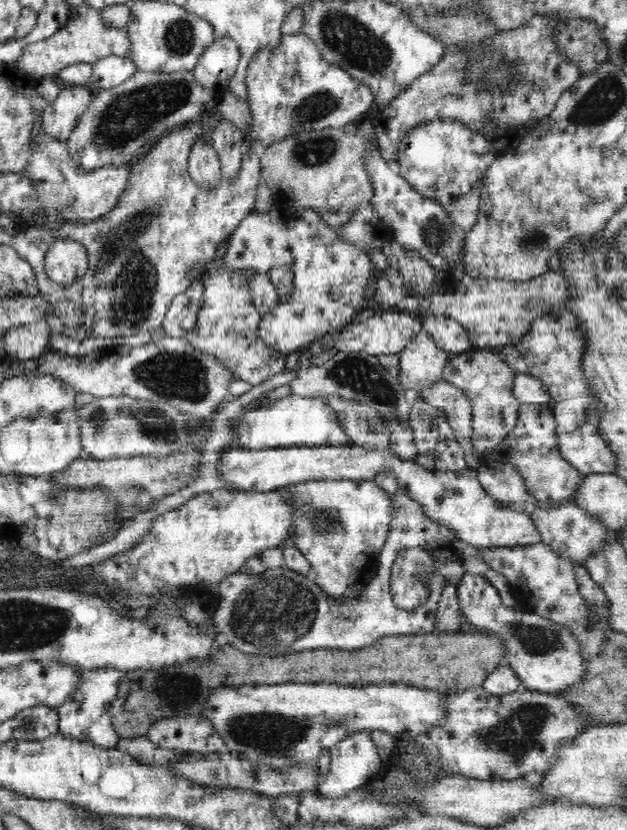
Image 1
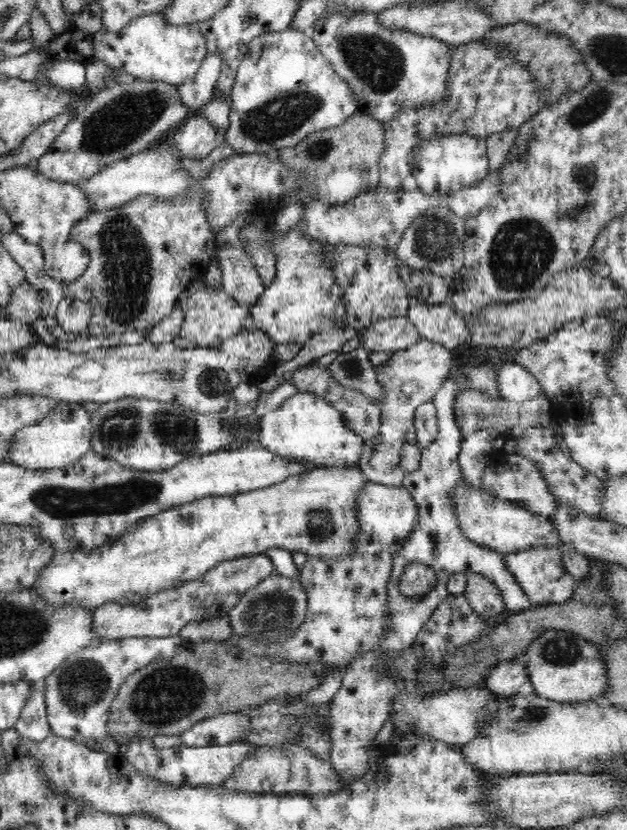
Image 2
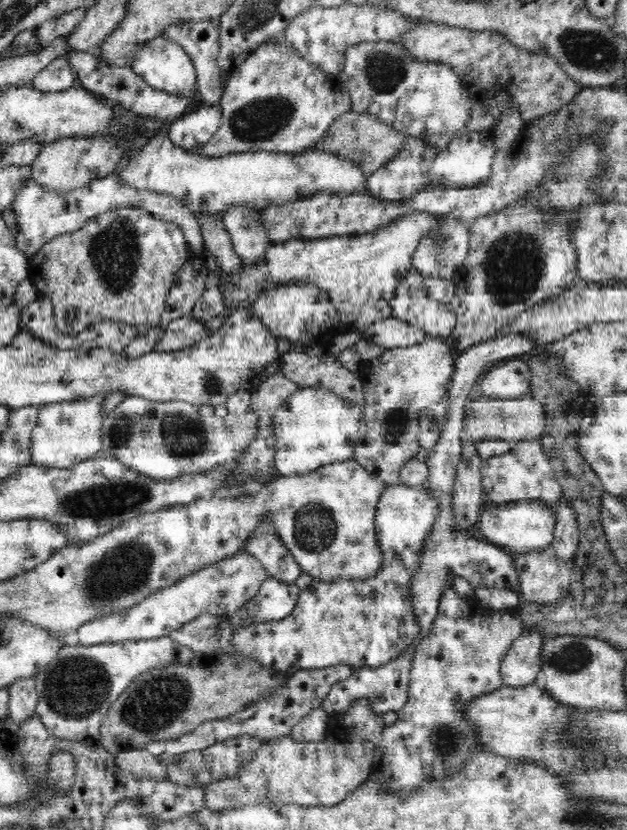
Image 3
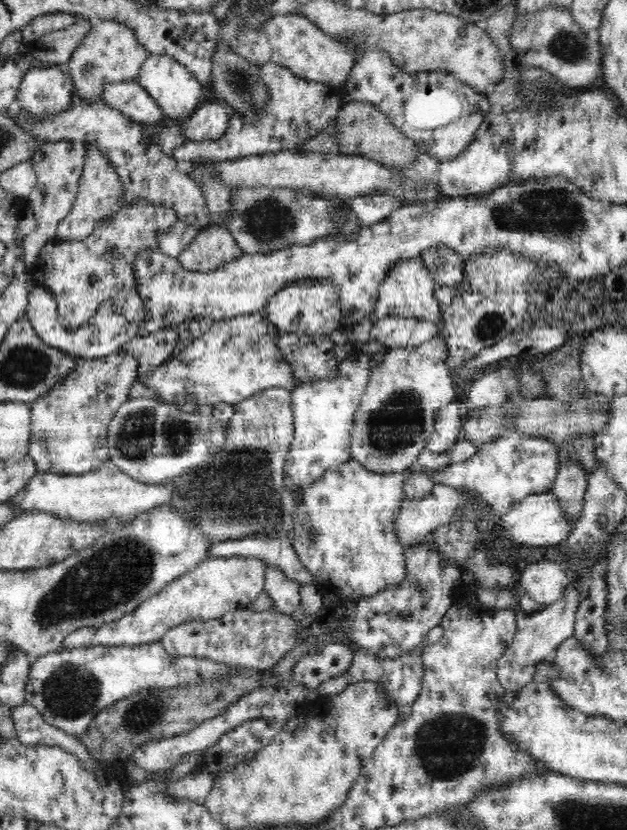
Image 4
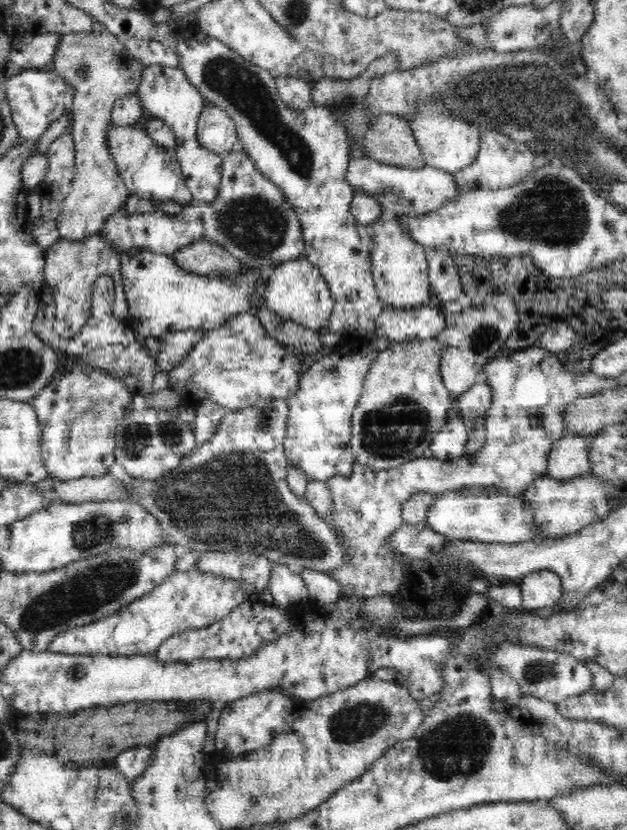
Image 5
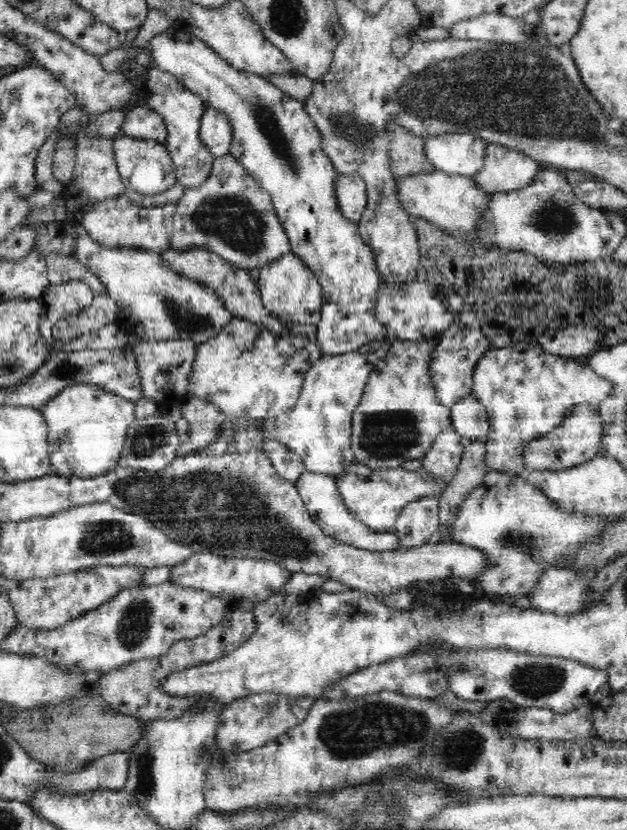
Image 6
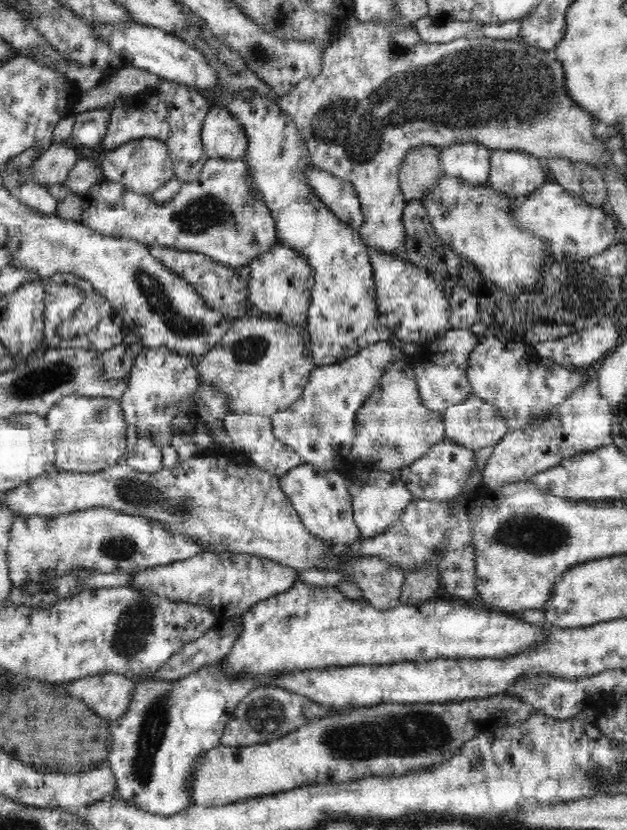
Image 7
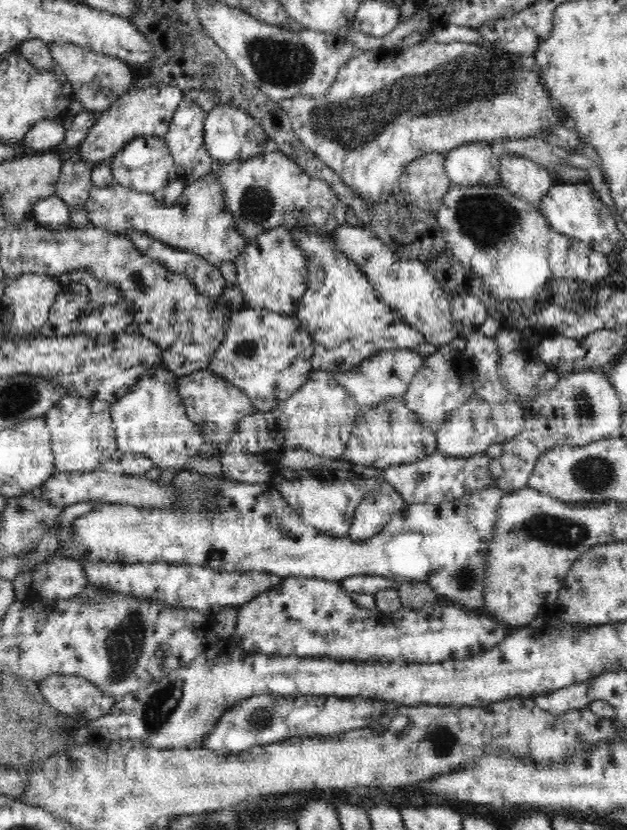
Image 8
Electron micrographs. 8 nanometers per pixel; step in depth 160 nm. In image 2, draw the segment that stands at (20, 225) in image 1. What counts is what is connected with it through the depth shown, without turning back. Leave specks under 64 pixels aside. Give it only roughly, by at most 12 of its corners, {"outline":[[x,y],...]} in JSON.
{"outline":[[172,142],[130,155],[78,185],[90,212],[192,186]]}

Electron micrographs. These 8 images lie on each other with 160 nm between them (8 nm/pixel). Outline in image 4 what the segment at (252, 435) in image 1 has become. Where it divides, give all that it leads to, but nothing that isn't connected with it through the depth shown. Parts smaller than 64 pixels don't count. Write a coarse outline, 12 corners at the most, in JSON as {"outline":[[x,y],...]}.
{"outline":[[370,355],[292,390],[284,472],[297,488],[352,459]]}

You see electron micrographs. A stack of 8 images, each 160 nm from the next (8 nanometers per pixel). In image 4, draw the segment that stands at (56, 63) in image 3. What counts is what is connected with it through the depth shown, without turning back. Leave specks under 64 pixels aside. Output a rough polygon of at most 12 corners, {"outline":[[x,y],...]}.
{"outline":[[64,67],[22,77],[15,100],[33,118],[64,112],[75,100]]}

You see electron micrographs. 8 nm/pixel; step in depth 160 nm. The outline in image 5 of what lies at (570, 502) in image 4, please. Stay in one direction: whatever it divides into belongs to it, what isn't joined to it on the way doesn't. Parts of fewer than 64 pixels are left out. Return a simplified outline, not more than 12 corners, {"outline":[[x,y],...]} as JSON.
{"outline":[[566,431],[547,472],[570,480],[592,470],[591,439]]}

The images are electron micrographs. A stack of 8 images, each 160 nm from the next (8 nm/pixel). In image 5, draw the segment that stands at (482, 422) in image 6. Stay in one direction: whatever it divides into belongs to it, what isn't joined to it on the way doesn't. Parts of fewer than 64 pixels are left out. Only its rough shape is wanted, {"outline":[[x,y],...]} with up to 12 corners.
{"outline":[[481,379],[454,400],[469,425],[483,421],[492,388]]}

